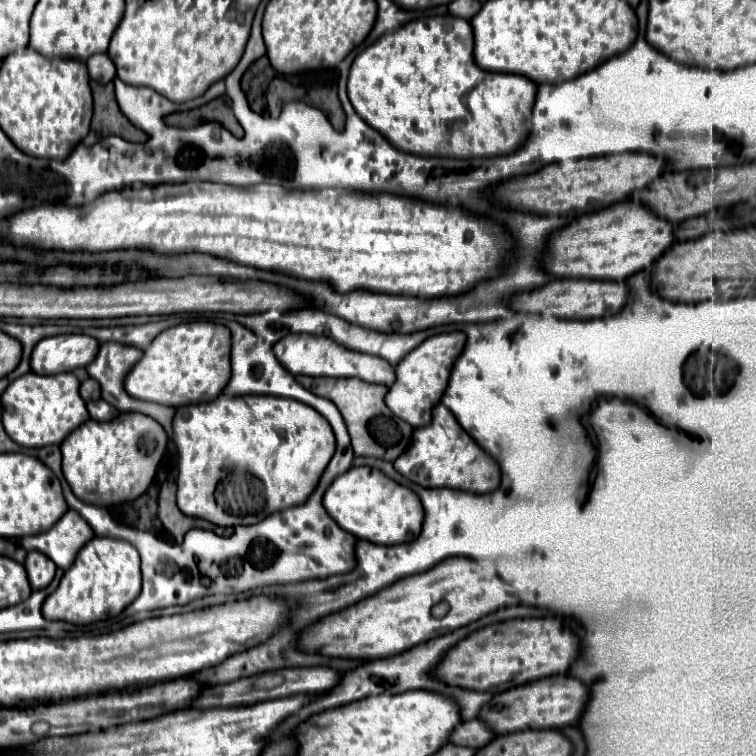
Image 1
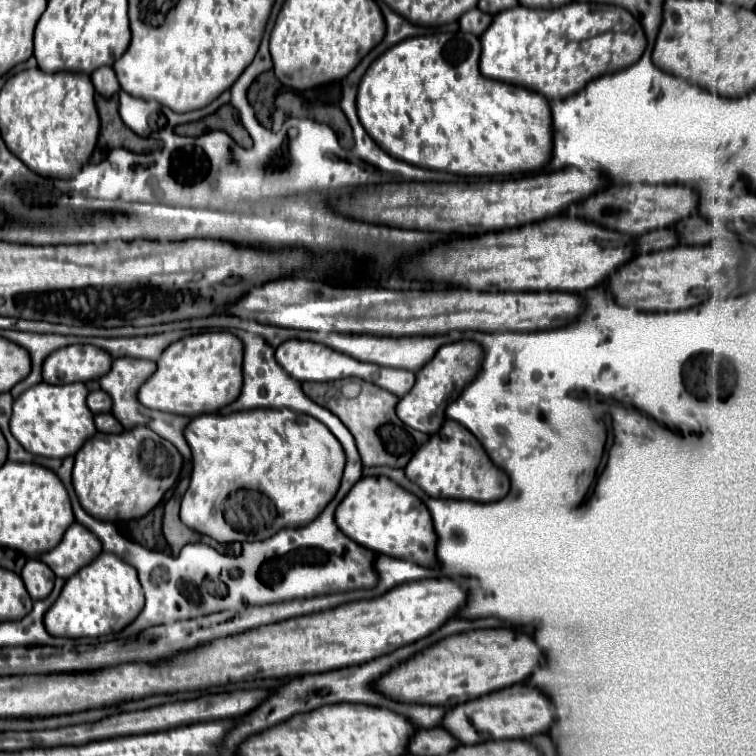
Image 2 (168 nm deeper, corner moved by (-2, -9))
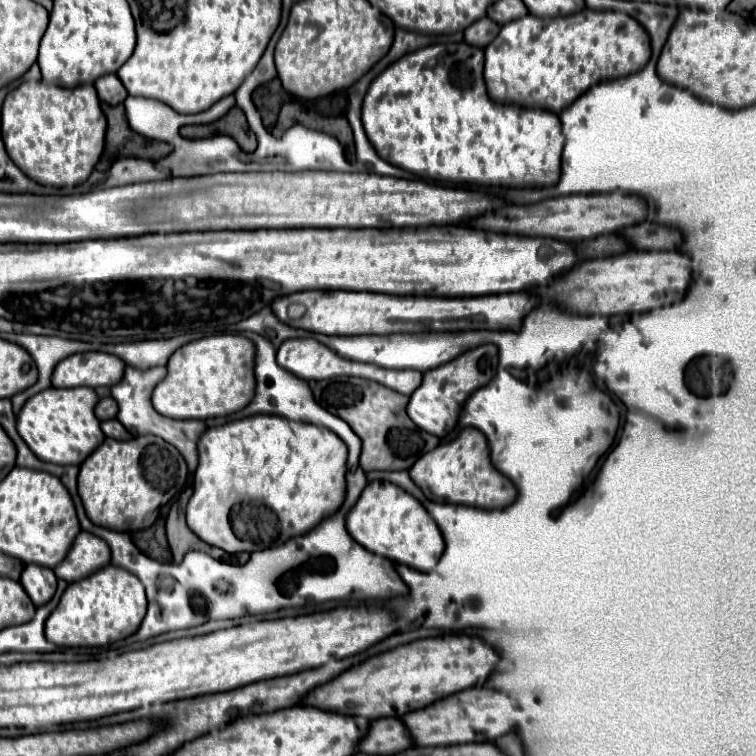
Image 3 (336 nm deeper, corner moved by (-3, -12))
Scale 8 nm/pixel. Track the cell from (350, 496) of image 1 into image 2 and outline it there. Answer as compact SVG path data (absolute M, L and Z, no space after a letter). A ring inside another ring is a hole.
M362 477L348 491L348 495L340 501L340 505L336 507L336 525L352 541L356 541L358 545L362 545L362 547L366 547L370 551L384 553L384 555L398 557L398 559L414 559L420 565L434 567L434 545L436 545L436 537L434 537L434 527L432 527L430 511L426 509L426 505L416 495L412 495L406 489L402 489L394 481L390 481L388 477Z

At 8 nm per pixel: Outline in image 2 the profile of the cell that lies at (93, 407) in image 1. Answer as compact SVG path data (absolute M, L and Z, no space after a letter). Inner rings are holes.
M112 413L94 415L94 423L96 423L96 429L100 433L122 433L124 431L124 427L114 419Z

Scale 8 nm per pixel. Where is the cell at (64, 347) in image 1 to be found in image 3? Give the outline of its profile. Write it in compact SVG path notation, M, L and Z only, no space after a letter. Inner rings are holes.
M83 352L61 360L53 372L55 388L113 386L123 378L125 362L105 352Z

